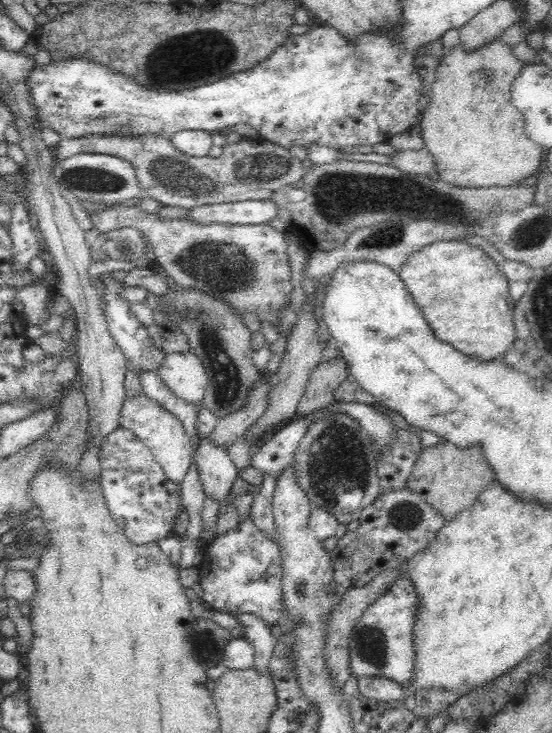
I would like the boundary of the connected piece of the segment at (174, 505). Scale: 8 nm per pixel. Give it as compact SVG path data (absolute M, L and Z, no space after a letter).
M114 428L104 436L98 448L101 463L101 486L106 505L116 525L134 545L148 545L173 534L175 518L180 512L179 486L168 481L152 451L125 428Z

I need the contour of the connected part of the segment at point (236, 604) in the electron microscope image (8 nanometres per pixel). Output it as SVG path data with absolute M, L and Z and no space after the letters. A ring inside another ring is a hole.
M249 517L239 523L235 530L226 534L214 534L214 538L202 545L203 560L199 563L199 583L204 592L202 599L205 607L211 610L234 614L253 614L260 617L264 623L273 626L284 616L283 591L281 590L281 552L276 542L272 542L261 534L253 520Z

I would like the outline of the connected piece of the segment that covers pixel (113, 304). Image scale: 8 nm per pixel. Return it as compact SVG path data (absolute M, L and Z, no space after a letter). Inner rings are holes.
M106 272L100 276L100 281L103 285L101 295L104 296L105 302L105 319L107 320L107 327L109 328L110 334L131 366L135 366L137 370L157 373L160 370L160 366L162 366L164 358L166 358L166 353L162 349L156 348L156 345L152 343L152 339L149 339L146 326L142 325L136 319L134 313L130 311L131 304L120 297L124 283L120 282L120 280L114 280L110 273Z

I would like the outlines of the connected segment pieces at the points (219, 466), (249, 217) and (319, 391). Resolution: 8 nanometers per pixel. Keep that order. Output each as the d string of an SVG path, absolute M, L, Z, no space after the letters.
M198 432L198 437L200 437L200 442L198 442L198 448L196 448L196 453L193 454L193 458L197 465L197 470L200 476L200 483L204 487L204 495L208 498L213 498L218 502L219 505L228 502L228 498L232 496L232 487L236 478L239 477L238 470L234 465L234 462L230 459L227 450L211 444L208 436L201 436Z
M271 199L209 203L204 206L189 207L187 212L189 220L202 226L212 222L235 225L270 224L276 216L277 208Z
M337 356L330 362L323 361L309 374L309 379L298 403L294 418L299 419L334 401L333 392L348 376L343 358Z

